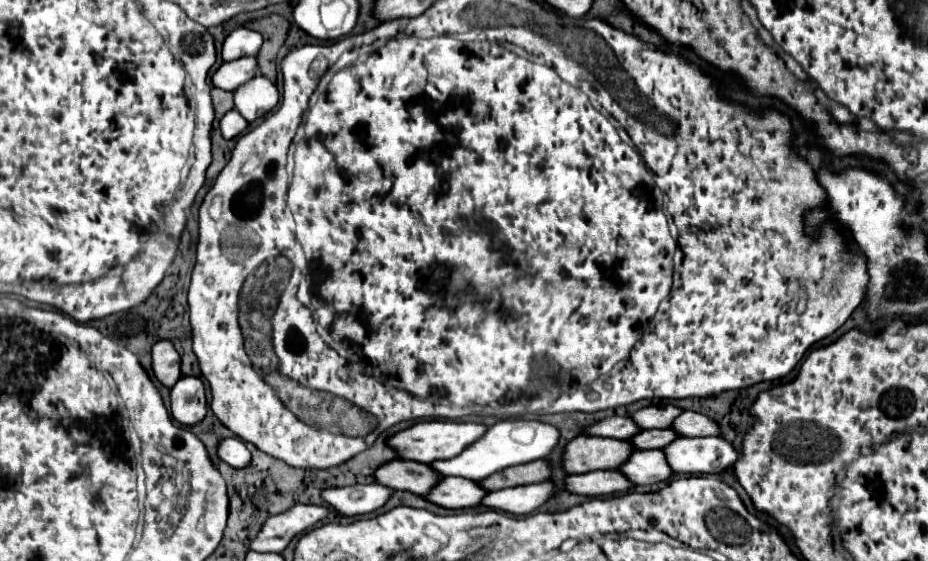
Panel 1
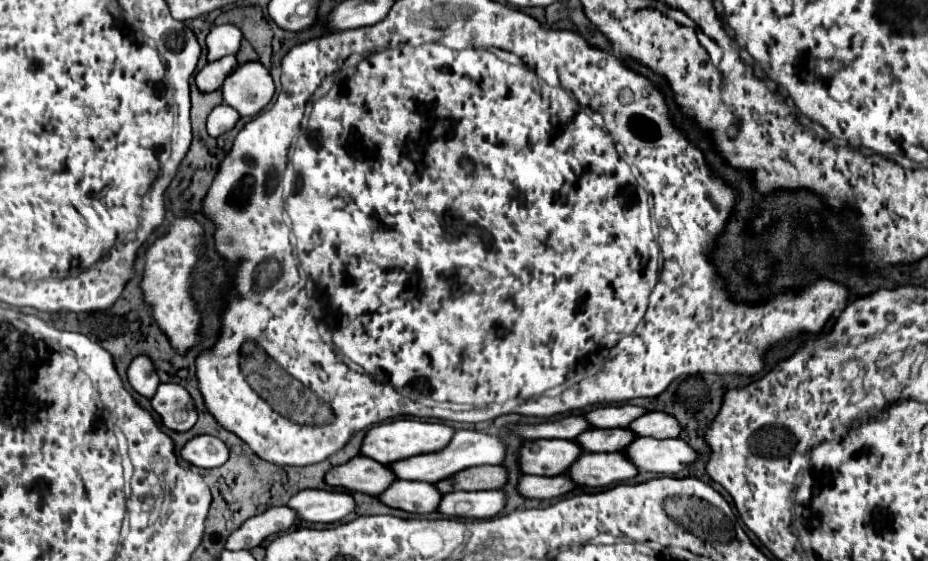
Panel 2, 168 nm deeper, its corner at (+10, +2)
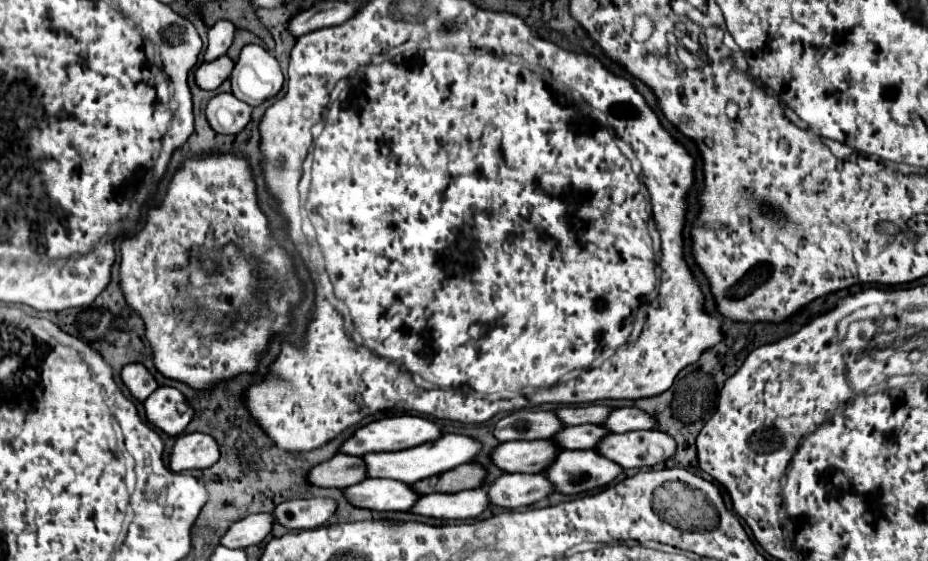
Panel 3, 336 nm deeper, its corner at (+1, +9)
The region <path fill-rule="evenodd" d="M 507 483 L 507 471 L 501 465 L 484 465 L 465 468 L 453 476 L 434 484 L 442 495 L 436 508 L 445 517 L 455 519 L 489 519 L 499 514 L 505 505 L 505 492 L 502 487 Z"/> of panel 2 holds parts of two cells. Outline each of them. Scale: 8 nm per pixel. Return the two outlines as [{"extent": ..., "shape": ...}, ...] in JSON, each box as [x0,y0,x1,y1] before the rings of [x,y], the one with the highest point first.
[{"extent":[434,465,507,494],"shape":[[[501,465],[465,468],[434,484],[441,494],[456,491],[501,490],[507,483],[507,471]]]},{"extent":[436,489,504,519],"shape":[[[503,489],[456,491],[443,494],[436,511],[445,517],[455,519],[489,519],[499,514],[504,505]]]}]

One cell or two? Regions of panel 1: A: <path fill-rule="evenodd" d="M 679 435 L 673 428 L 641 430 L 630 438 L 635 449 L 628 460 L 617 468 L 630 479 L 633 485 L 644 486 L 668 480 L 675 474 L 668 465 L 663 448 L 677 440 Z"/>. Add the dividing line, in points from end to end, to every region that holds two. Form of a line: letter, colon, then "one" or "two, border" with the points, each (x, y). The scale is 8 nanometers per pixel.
A: two, border (635, 449), (649, 449), (662, 449)

